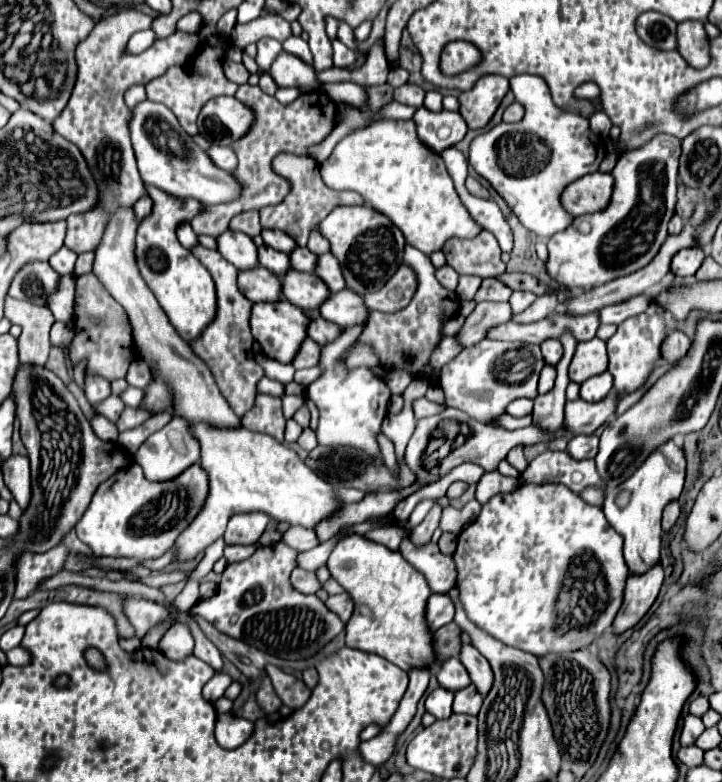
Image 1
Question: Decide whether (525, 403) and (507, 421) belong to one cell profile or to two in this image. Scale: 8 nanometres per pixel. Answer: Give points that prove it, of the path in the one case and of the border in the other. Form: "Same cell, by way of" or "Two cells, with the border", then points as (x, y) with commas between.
Two cells, with the border (507, 413), (514, 416), (514, 418), (525, 418), (526, 416), (531, 415)

